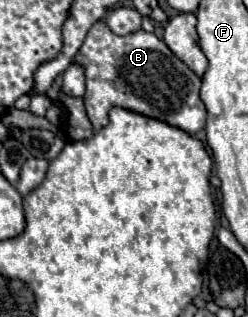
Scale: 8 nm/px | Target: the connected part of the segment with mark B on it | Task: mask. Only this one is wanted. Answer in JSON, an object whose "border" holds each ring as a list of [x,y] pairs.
{"border":[[[97,21],[87,31],[83,45],[71,63],[85,69],[87,91],[83,103],[95,131],[107,125],[107,113],[111,107],[123,107],[163,121],[189,135],[195,135],[205,127],[207,109],[199,99],[201,79],[153,33],[137,31],[121,37],[115,35],[105,21]]]}

